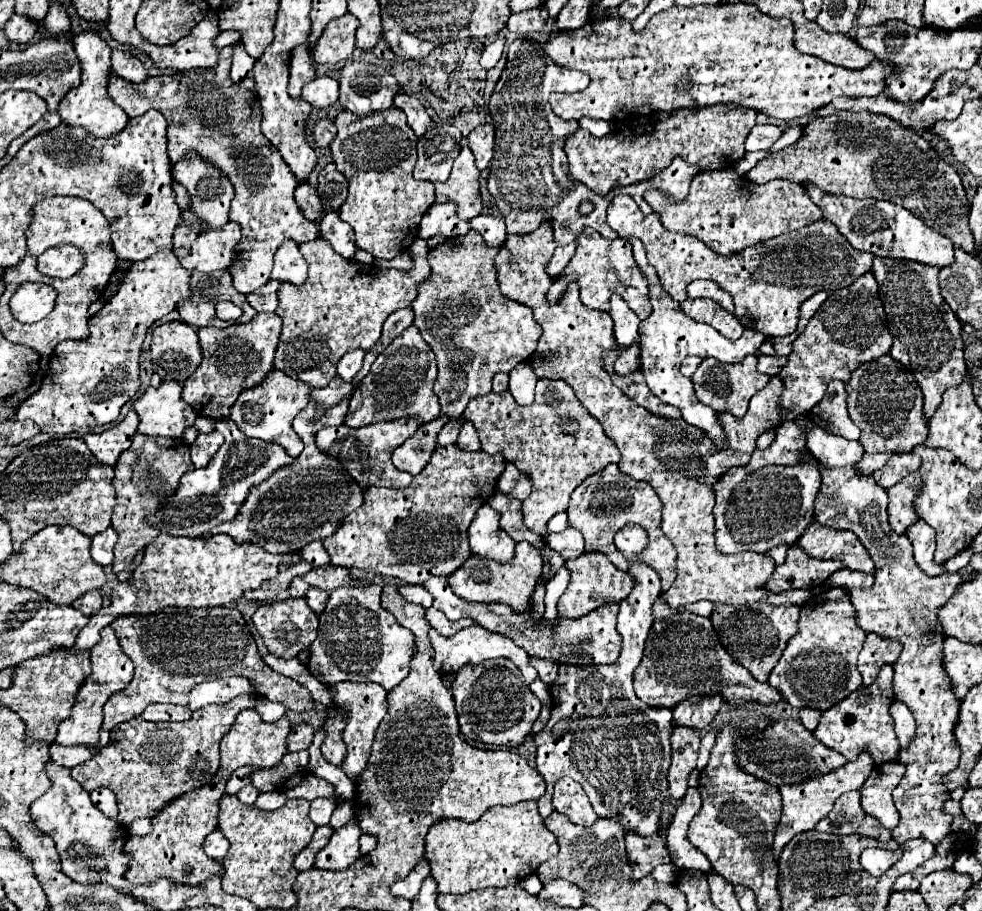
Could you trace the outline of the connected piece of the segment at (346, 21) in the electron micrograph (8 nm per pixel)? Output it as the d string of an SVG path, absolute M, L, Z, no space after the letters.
M345 13L343 17L329 21L313 51L315 63L335 65L339 61L349 59L355 49L355 33L357 33L357 17L353 17L351 13Z

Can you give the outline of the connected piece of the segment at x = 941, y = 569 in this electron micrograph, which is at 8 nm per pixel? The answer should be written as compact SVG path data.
M919 521L919 523L915 523L907 531L907 537L913 543L917 565L927 575L943 575L945 573L945 565L937 565L933 561L933 553L935 553L935 531L929 529L929 525L925 521Z

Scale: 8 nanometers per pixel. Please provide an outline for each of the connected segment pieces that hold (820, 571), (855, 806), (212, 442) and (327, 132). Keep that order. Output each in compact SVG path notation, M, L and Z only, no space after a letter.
M791 545L785 563L777 565L767 581L767 589L773 593L785 589L813 589L825 583L841 567L841 561L819 561L809 557L799 545Z
M859 791L843 793L835 803L833 811L815 825L815 831L835 833L835 835L859 833L859 835L877 839L881 843L887 843L891 839L891 831L881 827L877 819L863 813Z
M219 431L199 433L199 437L191 445L191 461L195 463L195 467L205 467L221 445L223 445L223 435Z
M321 119L313 129L313 139L315 139L317 147L329 147L329 143L333 141L335 135L337 135L337 129L331 119Z

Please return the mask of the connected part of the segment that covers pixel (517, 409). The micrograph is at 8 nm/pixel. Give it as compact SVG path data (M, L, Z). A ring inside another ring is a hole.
M539 379L535 401L527 407L517 405L509 391L477 397L467 405L463 417L475 425L485 453L501 453L531 479L531 495L523 501L523 515L525 525L539 535L547 535L547 521L567 509L571 493L587 477L621 459L615 443L605 437L599 421L589 415L565 381Z

